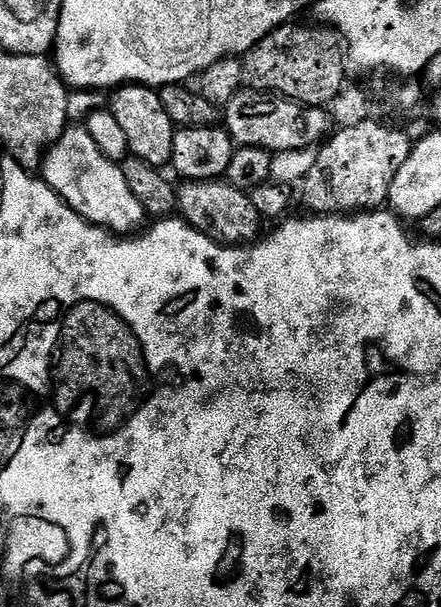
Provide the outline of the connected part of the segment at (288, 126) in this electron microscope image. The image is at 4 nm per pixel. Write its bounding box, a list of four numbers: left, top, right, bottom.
[224,88,332,154]

